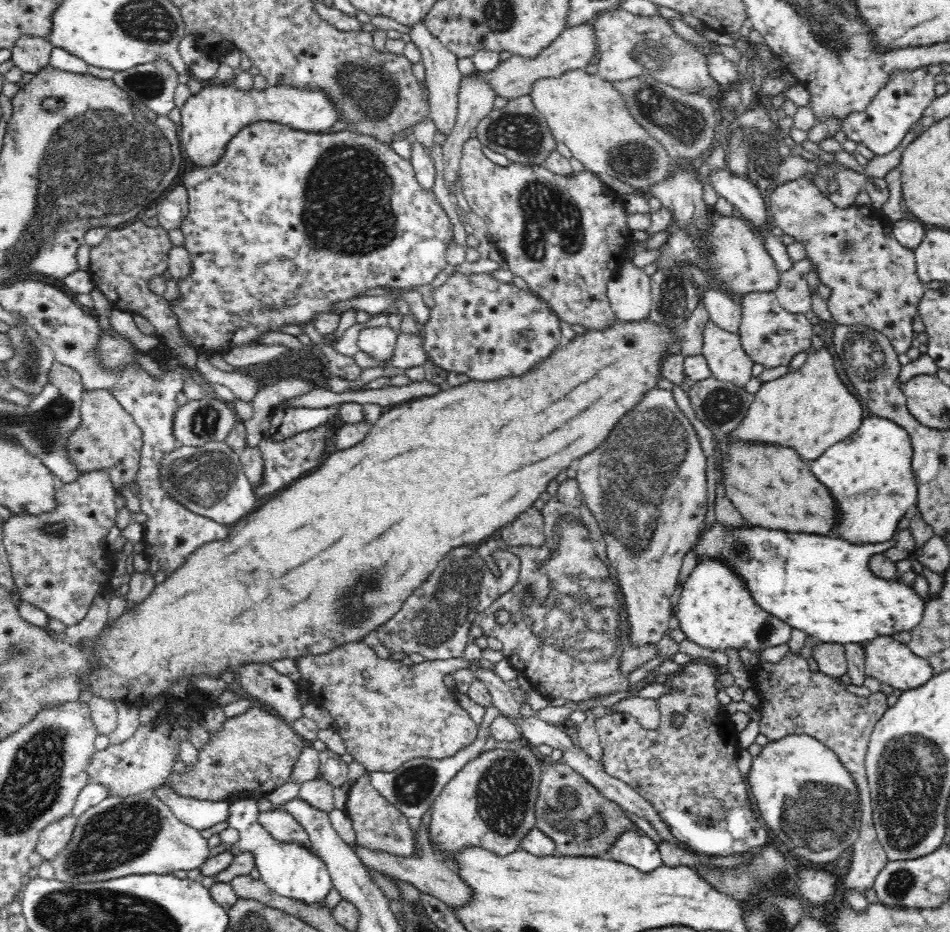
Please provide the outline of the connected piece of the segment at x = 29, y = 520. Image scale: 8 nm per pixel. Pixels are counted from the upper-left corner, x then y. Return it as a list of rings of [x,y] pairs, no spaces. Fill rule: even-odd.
[[[95,470],[81,473],[78,480],[63,484],[54,492],[56,508],[50,512],[40,516],[12,514],[2,523],[2,543],[20,600],[72,626],[86,616],[98,594],[109,590],[109,572],[115,555],[108,549],[105,537],[115,524],[114,500],[118,490],[106,471]]]

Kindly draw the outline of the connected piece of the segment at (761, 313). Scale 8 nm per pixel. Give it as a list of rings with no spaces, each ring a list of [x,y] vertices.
[[[751,292],[742,295],[741,323],[738,328],[741,345],[752,362],[764,368],[789,365],[799,352],[810,348],[812,325],[802,314],[795,314],[780,307],[775,292]]]

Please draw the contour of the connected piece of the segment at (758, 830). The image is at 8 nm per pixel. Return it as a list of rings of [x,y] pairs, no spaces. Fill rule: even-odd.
[[[707,662],[686,664],[686,666],[684,666],[678,674],[669,676],[666,681],[666,684],[669,687],[674,687],[676,690],[674,690],[674,692],[668,692],[668,694],[664,694],[657,699],[657,705],[659,711],[661,712],[660,725],[658,728],[652,730],[642,727],[635,717],[628,715],[628,712],[608,712],[606,716],[596,719],[595,728],[600,736],[600,744],[602,745],[603,750],[601,758],[601,765],[603,766],[603,769],[610,776],[619,778],[622,782],[628,784],[632,787],[632,789],[634,789],[634,791],[636,791],[636,793],[640,794],[644,800],[648,801],[648,803],[656,809],[660,818],[668,825],[668,828],[671,830],[672,836],[675,840],[683,842],[683,844],[686,844],[693,852],[696,853],[702,853],[708,856],[730,856],[737,855],[742,852],[748,852],[748,850],[751,850],[754,847],[766,844],[766,842],[768,842],[768,830],[766,830],[766,827],[762,826],[762,824],[756,819],[756,814],[752,811],[751,798],[748,797],[748,789],[750,788],[750,785],[744,782],[744,777],[738,770],[736,756],[740,747],[738,746],[738,736],[732,736],[732,734],[734,734],[734,732],[738,732],[738,730],[734,730],[735,723],[732,722],[732,732],[730,732],[728,724],[724,722],[728,714],[718,707],[720,706],[720,702],[717,698],[717,694],[719,692],[718,688],[716,688],[717,678],[718,675],[716,670]],[[675,712],[680,712],[682,717],[684,717],[684,724],[682,724],[680,728],[677,728],[677,726],[673,724]],[[726,742],[732,742],[732,748],[726,748],[726,746],[716,748],[718,744],[726,744]]]

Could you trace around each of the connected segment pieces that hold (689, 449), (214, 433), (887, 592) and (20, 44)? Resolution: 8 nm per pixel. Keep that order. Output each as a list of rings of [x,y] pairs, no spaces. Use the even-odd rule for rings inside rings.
[[[652,388],[616,424],[606,444],[586,454],[575,466],[579,489],[606,542],[606,553],[616,568],[624,594],[629,637],[633,646],[656,644],[668,632],[670,596],[677,586],[682,559],[692,549],[706,518],[706,456],[690,420],[674,401],[672,391]]]
[[[189,400],[175,412],[173,435],[183,446],[200,447],[224,441],[235,421],[234,412],[223,400]]]
[[[716,521],[708,527],[695,544],[697,560],[723,560],[746,585],[755,603],[768,614],[776,616],[792,628],[804,631],[823,643],[866,643],[879,636],[912,630],[922,620],[926,601],[922,600],[912,586],[880,580],[868,570],[868,560],[874,554],[896,545],[896,538],[880,544],[854,546],[838,538],[826,538],[816,534],[782,532],[768,528],[724,527]]]
[[[22,36],[11,48],[11,59],[20,70],[34,75],[50,64],[52,48],[54,45],[48,38]]]

